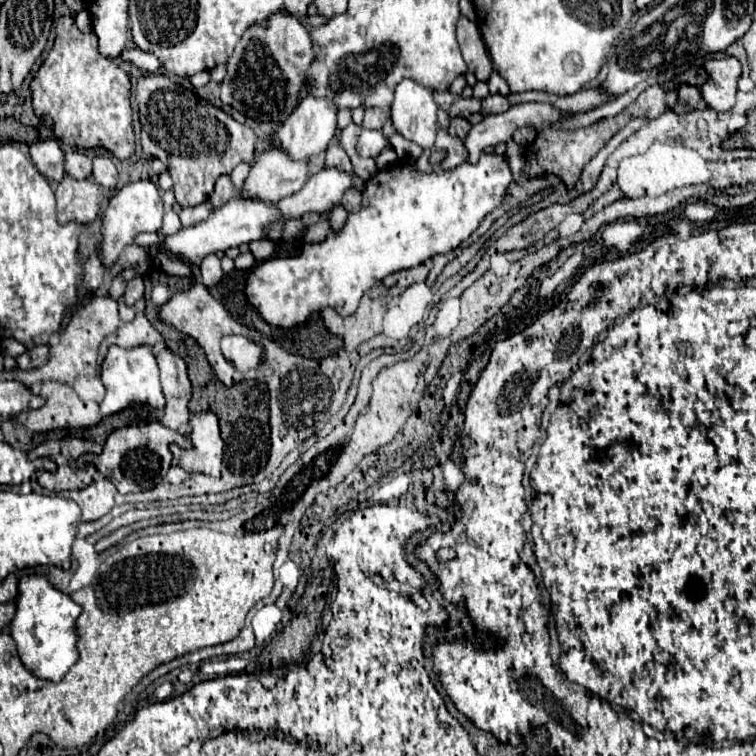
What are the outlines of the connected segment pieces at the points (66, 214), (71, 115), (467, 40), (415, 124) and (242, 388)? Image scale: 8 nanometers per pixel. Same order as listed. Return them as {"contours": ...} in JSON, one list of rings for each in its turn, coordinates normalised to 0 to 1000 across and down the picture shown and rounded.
{"contours":[[[[86,231],[73,250],[75,261],[75,290],[78,295],[120,295],[131,284],[134,247],[115,237],[102,239]]],[[[97,22],[78,25],[73,60],[44,102],[41,123],[46,152],[83,189],[104,197],[139,194],[157,210],[171,210],[179,202],[171,102],[155,81],[128,67],[128,49],[104,41]]],[[[610,20],[604,30],[604,54],[620,94],[628,97],[631,107],[644,107],[652,97],[649,75],[634,44],[634,33],[628,28],[620,28],[615,20]]],[[[533,104],[522,115],[517,160],[528,179],[560,197],[570,197],[578,176],[578,136],[573,134],[573,123],[546,104]]],[[[200,403],[194,406],[197,425],[210,435],[216,443],[221,459],[237,470],[247,480],[250,501],[255,509],[255,525],[250,530],[250,544],[253,546],[266,546],[266,544],[279,544],[290,552],[290,565],[292,565],[292,578],[298,583],[298,602],[295,612],[311,626],[321,631],[332,631],[343,626],[353,607],[356,607],[356,594],[358,594],[358,581],[356,581],[356,517],[348,504],[319,504],[316,509],[298,512],[279,491],[269,462],[261,456],[255,446],[247,446],[237,440],[231,433],[216,427],[208,417],[208,406]]]]}

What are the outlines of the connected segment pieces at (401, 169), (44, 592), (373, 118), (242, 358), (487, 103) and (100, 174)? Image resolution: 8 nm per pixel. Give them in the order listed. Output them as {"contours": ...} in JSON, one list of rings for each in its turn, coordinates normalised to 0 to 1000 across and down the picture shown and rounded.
{"contours":[[[[639,202],[631,216],[612,216],[597,226],[560,229],[544,216],[520,216],[507,226],[499,226],[485,237],[485,247],[478,253],[478,279],[462,282],[454,306],[435,306],[422,321],[401,321],[398,337],[390,340],[358,340],[335,353],[327,366],[324,390],[343,417],[364,433],[390,433],[427,406],[440,406],[451,419],[467,417],[478,390],[501,374],[507,366],[552,353],[581,335],[604,329],[636,295],[636,290],[663,271],[671,245],[679,239],[676,224],[663,205]]],[[[54,761],[28,763],[22,782],[22,808],[15,819],[15,843],[22,853],[25,872],[30,882],[36,882],[46,896],[70,903],[81,901],[91,882],[104,872],[104,864],[99,858],[99,821],[107,813],[107,803]]],[[[499,142],[483,144],[483,155],[480,155],[480,168],[483,171],[504,171],[509,165],[509,160],[515,157],[515,149]]],[[[316,443],[295,446],[292,462],[295,462],[295,470],[316,491],[327,491],[327,488],[340,485],[345,480],[345,472],[348,472],[348,462],[340,454],[329,451],[327,446],[316,446]]],[[[647,126],[644,131],[639,131],[639,142],[636,142],[636,152],[652,152],[652,149],[665,149],[671,147],[676,139],[671,134],[671,128],[665,126]]],[[[123,208],[123,237],[142,250],[149,250],[155,245],[155,224],[144,208]]]]}

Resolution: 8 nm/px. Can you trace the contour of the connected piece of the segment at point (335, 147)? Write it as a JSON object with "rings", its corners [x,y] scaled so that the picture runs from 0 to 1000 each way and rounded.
{"rings":[[[440,184],[435,189],[433,208],[430,208],[430,221],[448,221],[448,226],[464,226],[464,231],[467,231],[467,218],[464,218],[459,202],[448,194],[446,184]]]}

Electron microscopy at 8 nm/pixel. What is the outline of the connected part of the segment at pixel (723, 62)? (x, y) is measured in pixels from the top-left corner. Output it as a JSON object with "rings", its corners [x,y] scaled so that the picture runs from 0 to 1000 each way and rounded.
{"rings":[[[948,75],[933,83],[938,107],[927,115],[927,126],[946,147],[964,147],[972,139],[975,107],[980,102],[980,83],[972,75]]]}

